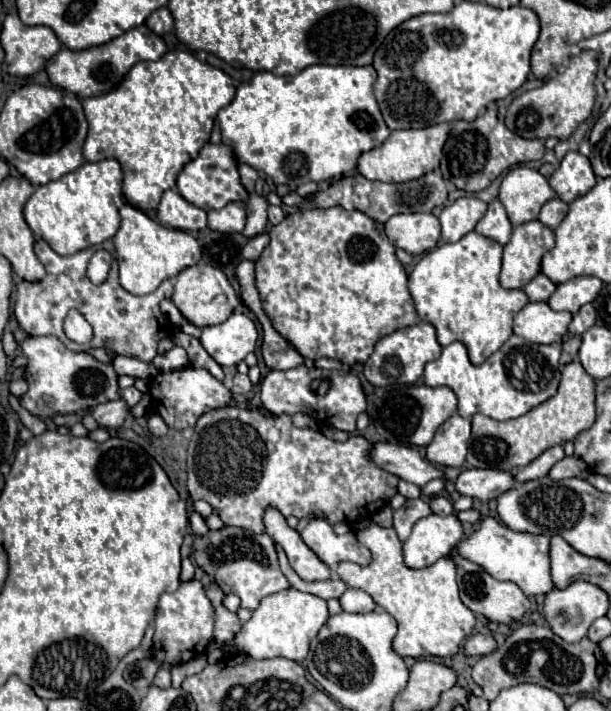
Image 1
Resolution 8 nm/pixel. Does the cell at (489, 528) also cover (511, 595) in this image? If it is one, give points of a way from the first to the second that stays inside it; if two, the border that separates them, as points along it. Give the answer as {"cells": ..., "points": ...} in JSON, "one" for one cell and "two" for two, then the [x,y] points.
{"cells":"two","points":[[457,546],[458,553],[462,557],[481,565],[498,581],[516,583],[527,597]]}

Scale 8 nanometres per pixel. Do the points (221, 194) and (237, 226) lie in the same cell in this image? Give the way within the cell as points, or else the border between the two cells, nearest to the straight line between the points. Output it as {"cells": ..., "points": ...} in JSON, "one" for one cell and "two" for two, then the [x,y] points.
{"cells":"two","points":[[207,212],[215,211],[216,209],[222,209],[222,207],[225,207],[226,205],[233,203],[234,201],[243,202]]}

